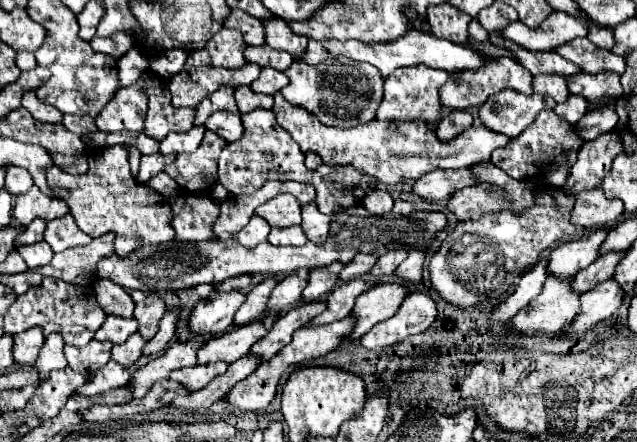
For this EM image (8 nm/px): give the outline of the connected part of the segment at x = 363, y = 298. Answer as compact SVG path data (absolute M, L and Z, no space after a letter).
M378 284L368 292L356 298L352 314L356 316L356 328L350 336L350 342L360 340L374 324L392 318L398 312L402 300L410 294L410 288L404 284Z

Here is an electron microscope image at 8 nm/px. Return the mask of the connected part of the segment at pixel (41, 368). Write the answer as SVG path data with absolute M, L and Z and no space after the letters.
M50 334L46 338L46 344L44 344L44 348L36 360L40 380L46 380L52 370L62 370L68 366L62 348L64 348L64 340L60 338L60 334Z

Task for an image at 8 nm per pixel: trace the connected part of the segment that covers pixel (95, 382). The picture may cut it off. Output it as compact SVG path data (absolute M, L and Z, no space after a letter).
M110 360L106 366L102 366L96 376L92 376L92 380L88 384L84 384L78 394L84 394L84 396L96 396L96 394L102 394L102 392L108 392L112 388L120 388L120 386L126 386L128 384L128 368L120 366L118 362Z

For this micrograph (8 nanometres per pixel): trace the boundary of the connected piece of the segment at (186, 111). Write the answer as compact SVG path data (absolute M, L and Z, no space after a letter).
M156 76L150 82L144 82L144 94L148 96L148 112L144 120L144 134L154 140L164 140L170 132L188 132L194 122L192 108L172 108L166 82L156 82Z

